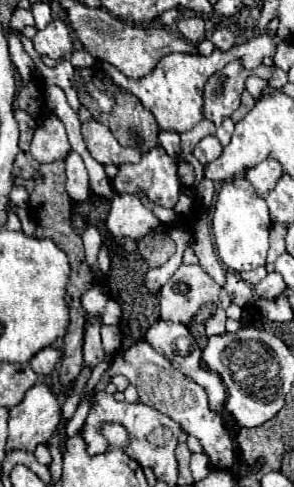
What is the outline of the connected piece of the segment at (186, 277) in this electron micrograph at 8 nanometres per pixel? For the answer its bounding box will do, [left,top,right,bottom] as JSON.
[160,265,230,337]

